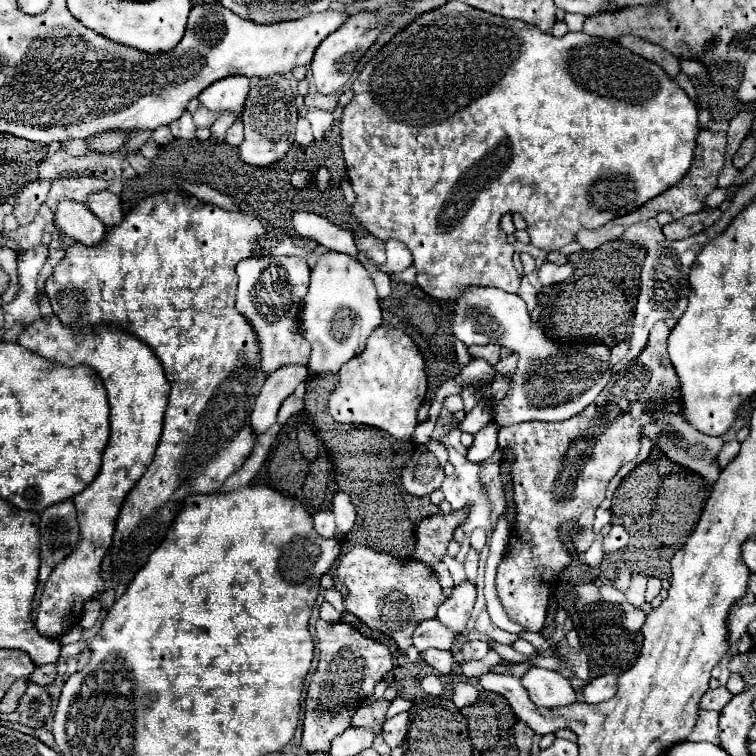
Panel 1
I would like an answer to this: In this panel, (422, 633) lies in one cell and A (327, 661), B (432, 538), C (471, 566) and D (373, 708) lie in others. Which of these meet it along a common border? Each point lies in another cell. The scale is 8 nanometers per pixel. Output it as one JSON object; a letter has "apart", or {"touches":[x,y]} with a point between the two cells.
{"A":"apart","B":"apart","C":"apart","D":"apart"}

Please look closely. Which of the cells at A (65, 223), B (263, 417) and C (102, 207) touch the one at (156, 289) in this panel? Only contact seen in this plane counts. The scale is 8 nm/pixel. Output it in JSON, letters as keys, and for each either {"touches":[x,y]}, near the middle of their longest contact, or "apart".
{"A":{"touches":[92,244]},"B":{"touches":[252,408]},"C":{"touches":[120,221]}}

